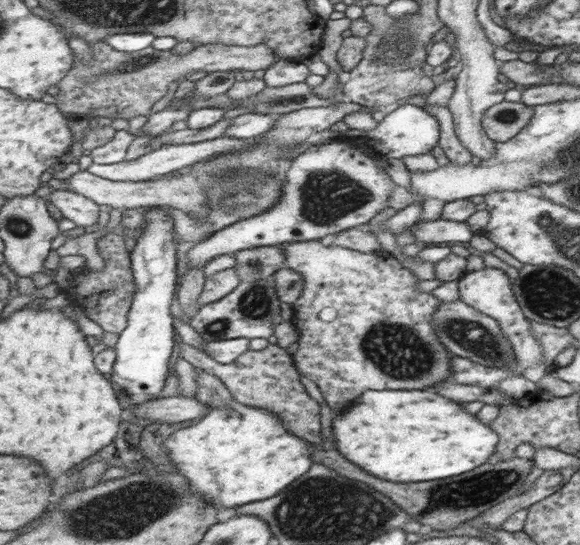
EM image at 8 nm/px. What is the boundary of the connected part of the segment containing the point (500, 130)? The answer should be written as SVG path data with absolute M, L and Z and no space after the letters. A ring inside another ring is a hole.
M521 102L490 108L484 114L484 131L493 142L504 142L511 139L529 121L533 110Z

